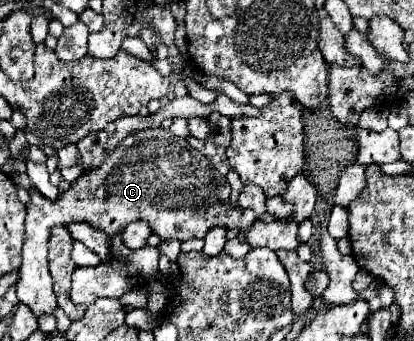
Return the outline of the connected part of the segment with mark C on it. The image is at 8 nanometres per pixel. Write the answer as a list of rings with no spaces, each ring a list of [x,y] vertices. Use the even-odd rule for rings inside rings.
[[[166,128],[142,130],[128,136],[114,154],[106,158],[100,170],[90,170],[74,180],[70,190],[60,196],[60,202],[48,202],[48,198],[36,190],[30,192],[30,198],[16,294],[20,302],[30,306],[36,318],[54,314],[58,308],[52,292],[52,276],[48,272],[48,228],[56,222],[86,222],[108,232],[108,238],[112,238],[126,224],[144,220],[160,240],[184,242],[188,238],[204,238],[214,226],[248,230],[256,220],[252,210],[230,208],[230,184],[226,178],[218,170],[212,170],[208,158],[194,150],[186,138],[178,138]]]

